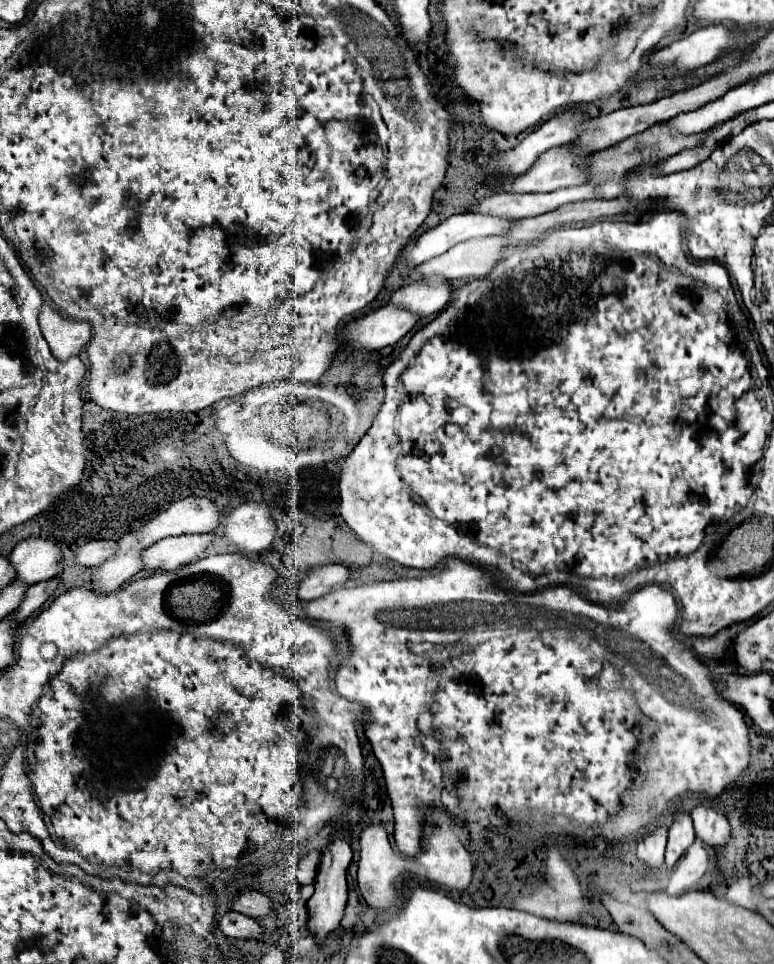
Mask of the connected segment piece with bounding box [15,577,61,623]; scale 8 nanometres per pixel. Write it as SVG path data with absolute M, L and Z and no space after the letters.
M55 577L55 579L47 579L47 581L39 581L35 585L29 587L23 603L19 605L19 609L15 611L15 621L17 623L23 623L27 617L31 617L37 609L43 607L43 603L57 591L61 579Z

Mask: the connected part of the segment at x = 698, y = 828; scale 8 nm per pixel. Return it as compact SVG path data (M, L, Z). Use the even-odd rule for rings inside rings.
M697 805L691 811L691 819L697 839L709 847L723 847L729 841L729 823L725 815L721 815L715 807Z

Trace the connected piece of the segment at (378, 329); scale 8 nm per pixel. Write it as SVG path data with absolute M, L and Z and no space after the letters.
M387 303L367 317L353 321L345 331L345 337L363 351L377 351L397 343L415 327L419 319L421 317L417 313L401 305Z

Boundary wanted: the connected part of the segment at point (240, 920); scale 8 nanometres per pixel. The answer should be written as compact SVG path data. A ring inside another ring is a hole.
M235 911L221 917L219 929L225 937L235 937L235 939L257 939L263 933L261 925L255 919L235 913Z

